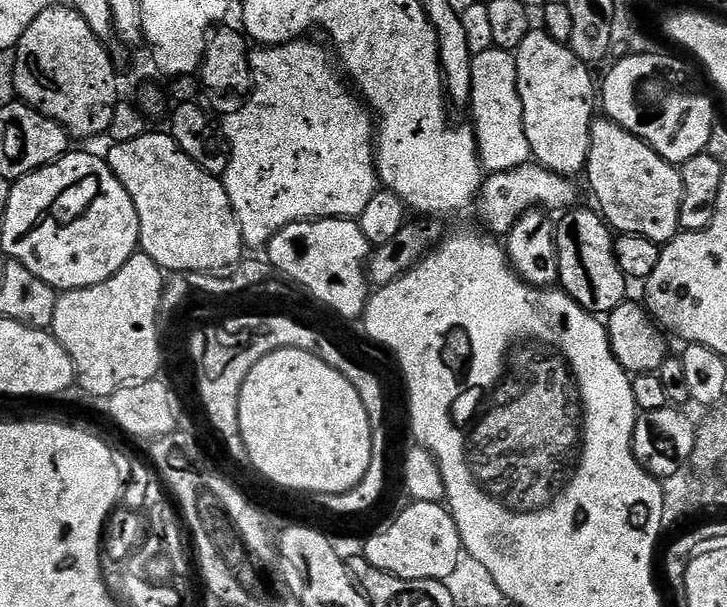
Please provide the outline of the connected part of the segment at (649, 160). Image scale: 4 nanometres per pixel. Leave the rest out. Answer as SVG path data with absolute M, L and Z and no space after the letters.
M610 119L592 121L587 176L600 203L600 215L617 233L638 234L663 246L681 231L682 178L679 167L663 160L645 140L639 140Z

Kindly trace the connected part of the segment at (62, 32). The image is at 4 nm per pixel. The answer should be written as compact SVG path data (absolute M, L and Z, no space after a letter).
M59 2L52 8L43 10L42 14L38 14L28 26L28 29L22 34L20 41L17 42L14 49L16 61L12 64L12 84L16 87L16 92L23 103L29 104L34 110L38 110L44 116L48 116L54 122L58 122L66 129L69 137L76 138L76 136L104 136L108 131L110 122L114 122L114 110L118 103L116 97L116 68L112 65L112 56L107 52L105 41L99 40L94 34L94 30L90 30L90 26L86 26L85 20L82 19L82 14L78 14L75 8L69 6L67 3Z

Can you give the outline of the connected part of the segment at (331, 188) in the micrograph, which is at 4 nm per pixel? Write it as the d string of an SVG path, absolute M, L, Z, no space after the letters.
M312 38L292 40L288 44L260 46L251 53L252 89L237 112L232 112L222 123L222 135L228 142L228 168L224 171L223 181L226 194L230 198L230 206L238 218L238 226L242 230L242 238L249 249L267 249L269 242L278 230L291 224L300 224L303 220L350 220L358 218L362 210L366 210L370 198L378 190L376 174L376 149L374 147L374 116L366 107L359 95L346 83L345 77L328 61L328 52L319 48Z

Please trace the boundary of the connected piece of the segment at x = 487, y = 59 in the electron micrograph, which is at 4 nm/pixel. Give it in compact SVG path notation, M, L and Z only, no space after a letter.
M488 46L488 49L473 55L469 103L474 108L472 122L480 163L487 173L508 171L531 161L532 152L526 139L522 100L517 86L517 64L513 53Z

